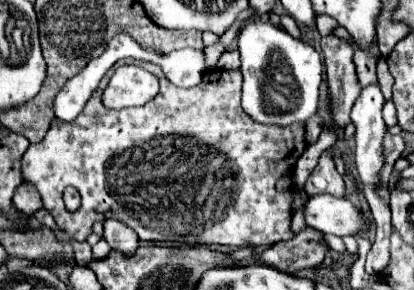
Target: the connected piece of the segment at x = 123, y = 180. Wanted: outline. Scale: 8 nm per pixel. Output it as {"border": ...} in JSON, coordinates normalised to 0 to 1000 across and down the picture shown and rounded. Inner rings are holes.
{"border":[[[343,214],[338,228],[386,269],[386,317],[372,345],[362,345],[343,372],[300,372],[285,386],[256,379],[242,352],[242,331],[246,331],[246,310],[256,303],[256,276],[266,276],[266,262],[275,255],[275,241],[266,234],[179,421],[126,414],[126,434],[111,455],[106,483],[92,497],[77,497],[63,517],[63,531],[53,545],[58,621],[68,621],[87,641],[87,655],[101,676],[106,717],[130,745],[140,779],[150,793],[159,793],[174,814],[174,828],[198,834],[222,807],[222,772],[232,766],[232,731],[237,731],[251,752],[280,752],[280,759],[300,766],[333,807],[338,828],[362,828],[362,834],[430,828],[430,834],[454,834],[454,841],[473,834],[473,841],[531,841],[531,848],[585,855],[585,848],[652,848],[662,834],[700,828],[705,821],[705,793],[700,793],[705,648],[671,662],[662,628],[671,614],[681,614],[686,600],[700,600],[710,586],[720,545],[729,538],[729,524],[739,510],[734,428],[705,428],[691,441],[638,434],[638,428],[614,421],[604,400],[594,400],[580,366],[580,317],[585,317],[580,241],[512,241],[512,248],[493,255],[488,283],[473,303],[430,303],[396,269],[396,255],[382,228],[372,228],[362,214]],[[444,476],[454,476],[454,497],[483,497],[483,503],[507,497],[522,524],[556,545],[556,559],[575,579],[575,600],[565,607],[565,621],[575,634],[575,662],[570,662],[570,683],[551,703],[536,766],[512,772],[507,786],[488,793],[473,814],[435,821],[435,814],[411,807],[391,828],[391,800],[367,793],[357,779],[357,662],[348,662],[348,648],[357,634],[377,634],[382,621],[391,621],[401,607],[401,593],[411,593],[420,545],[425,545],[420,503],[440,503],[435,483],[444,483]],[[159,641],[184,641],[184,655],[198,676],[198,703],[184,731],[164,731],[155,717],[150,662]]]}

